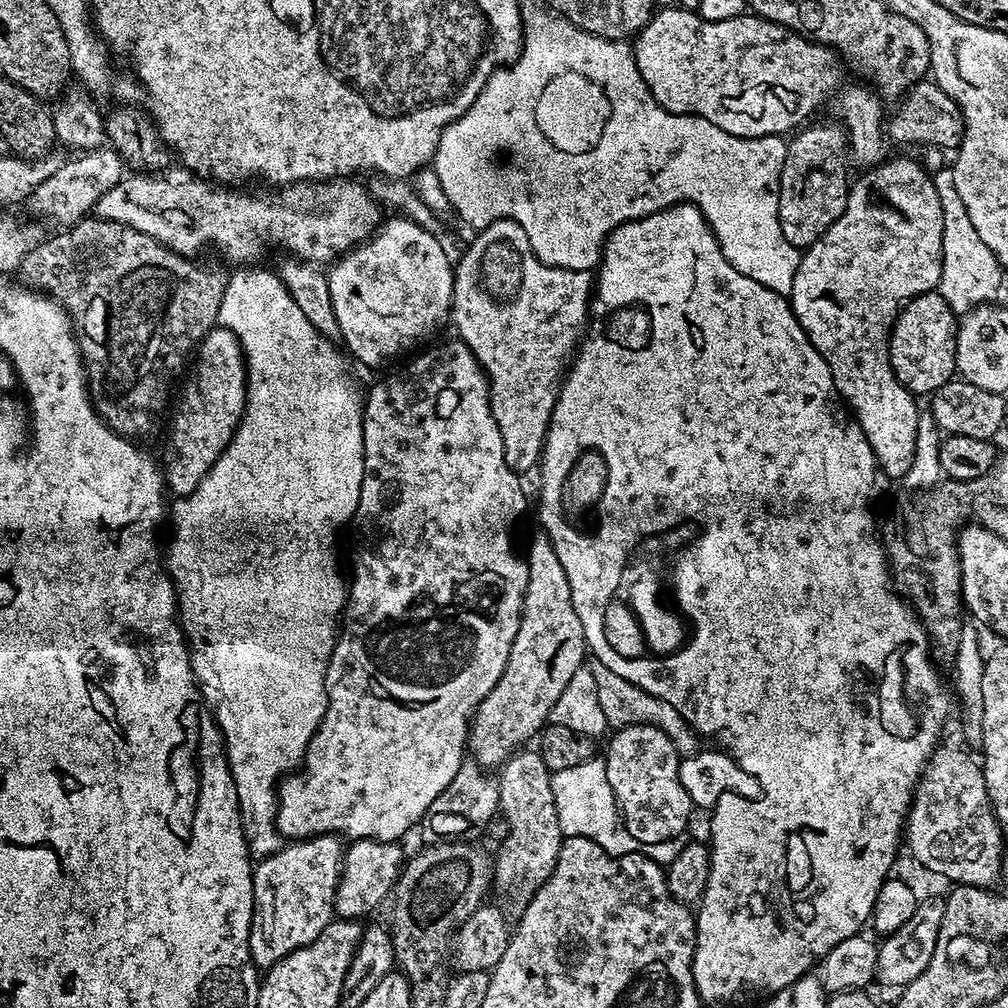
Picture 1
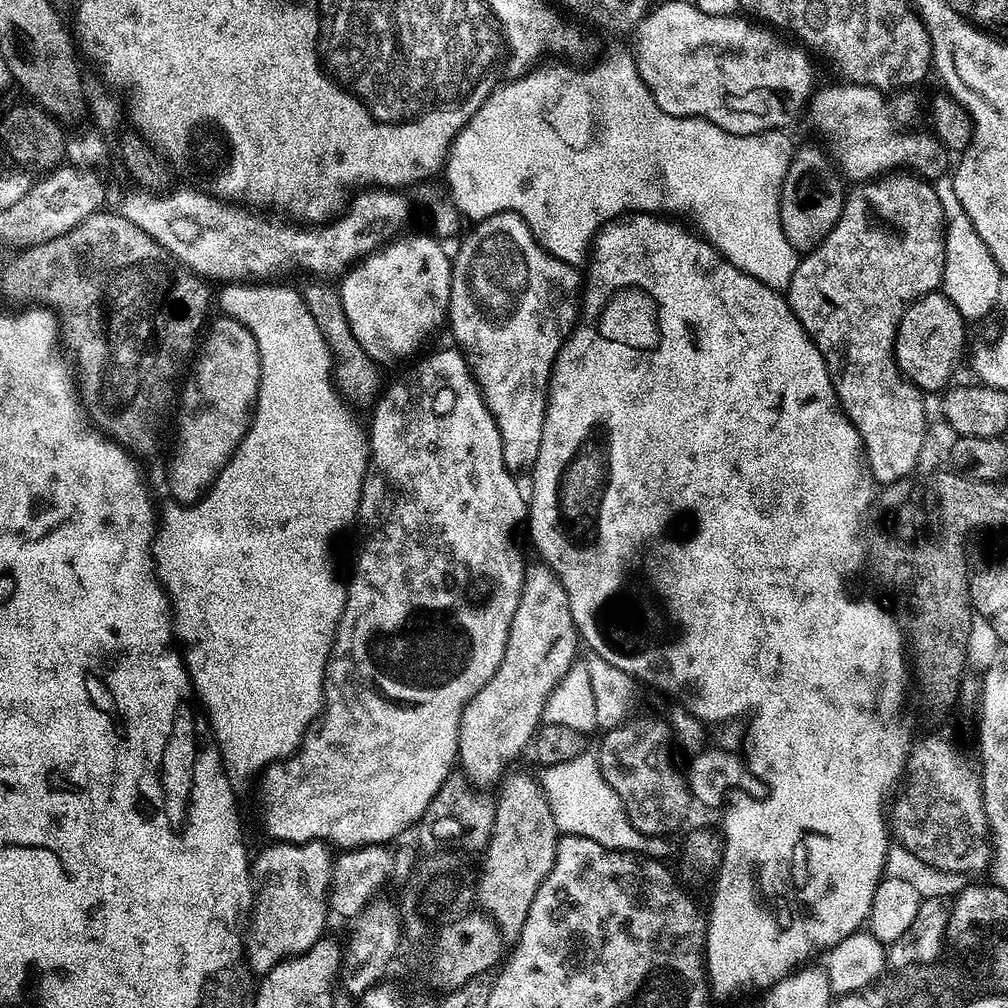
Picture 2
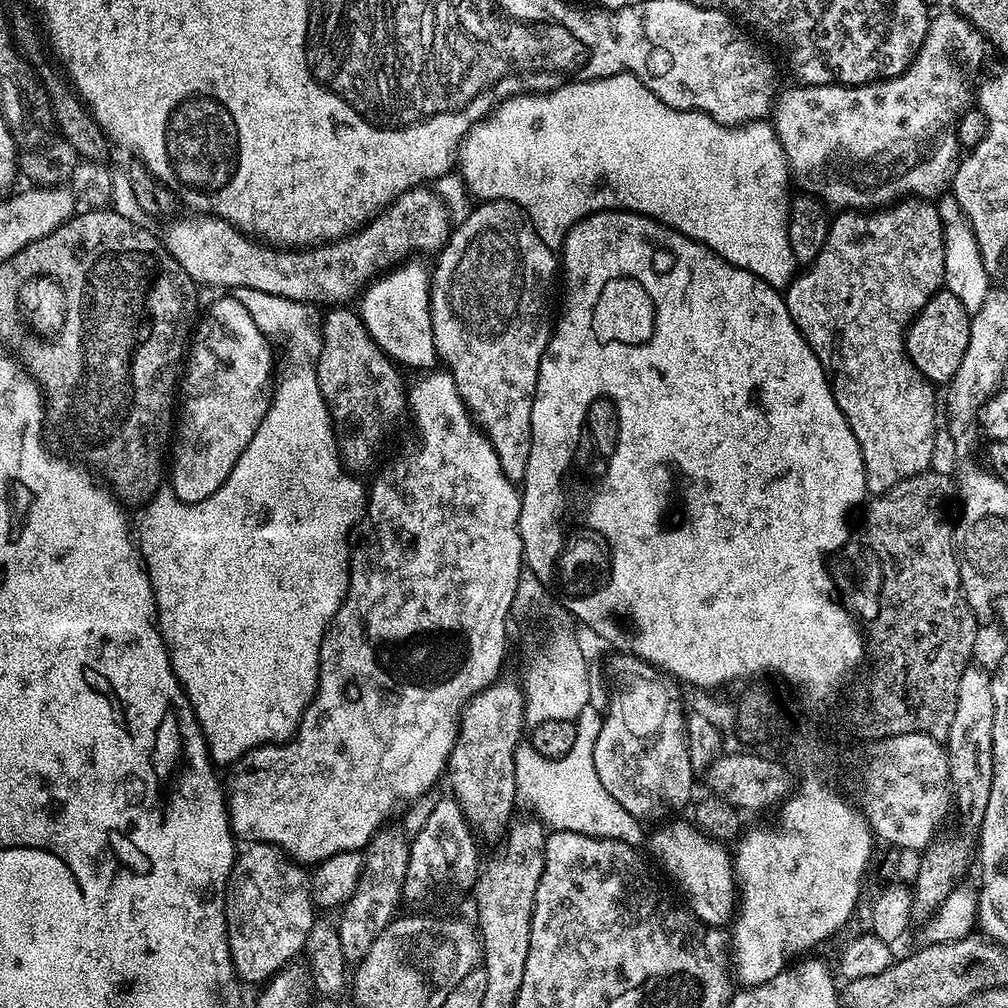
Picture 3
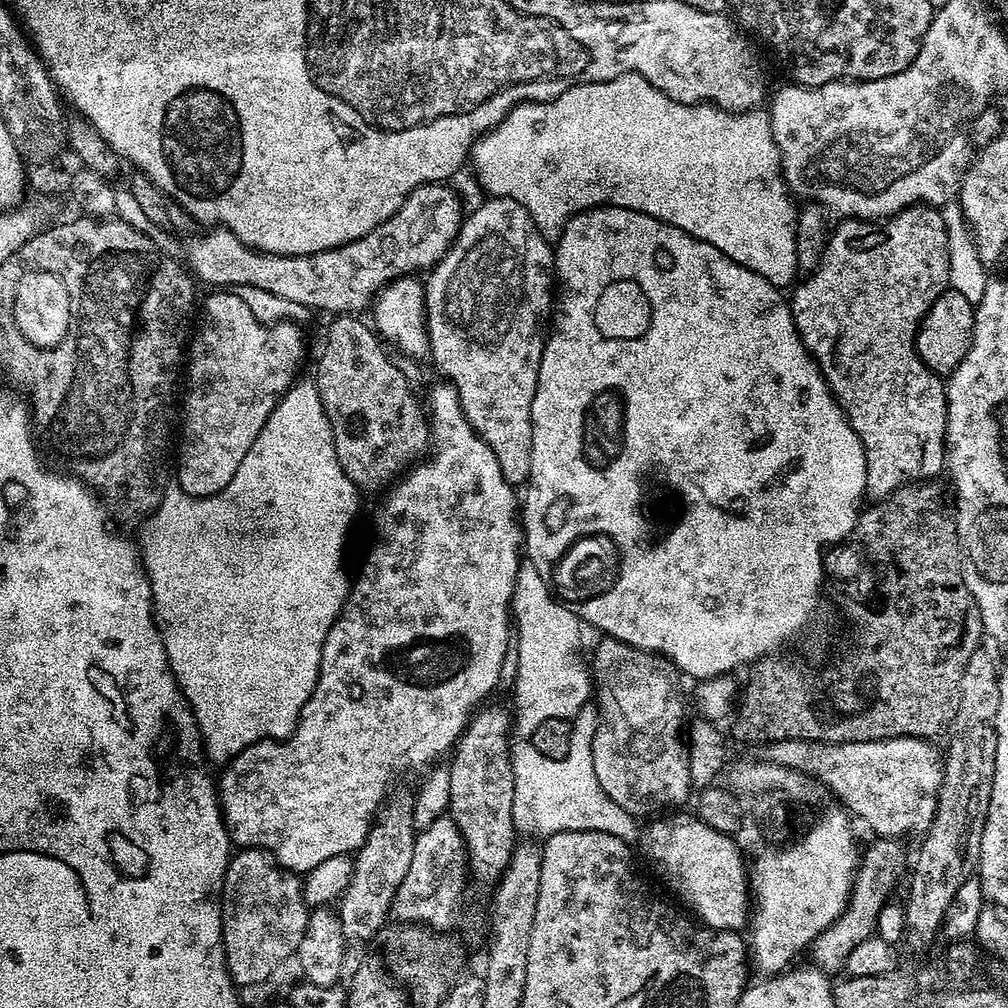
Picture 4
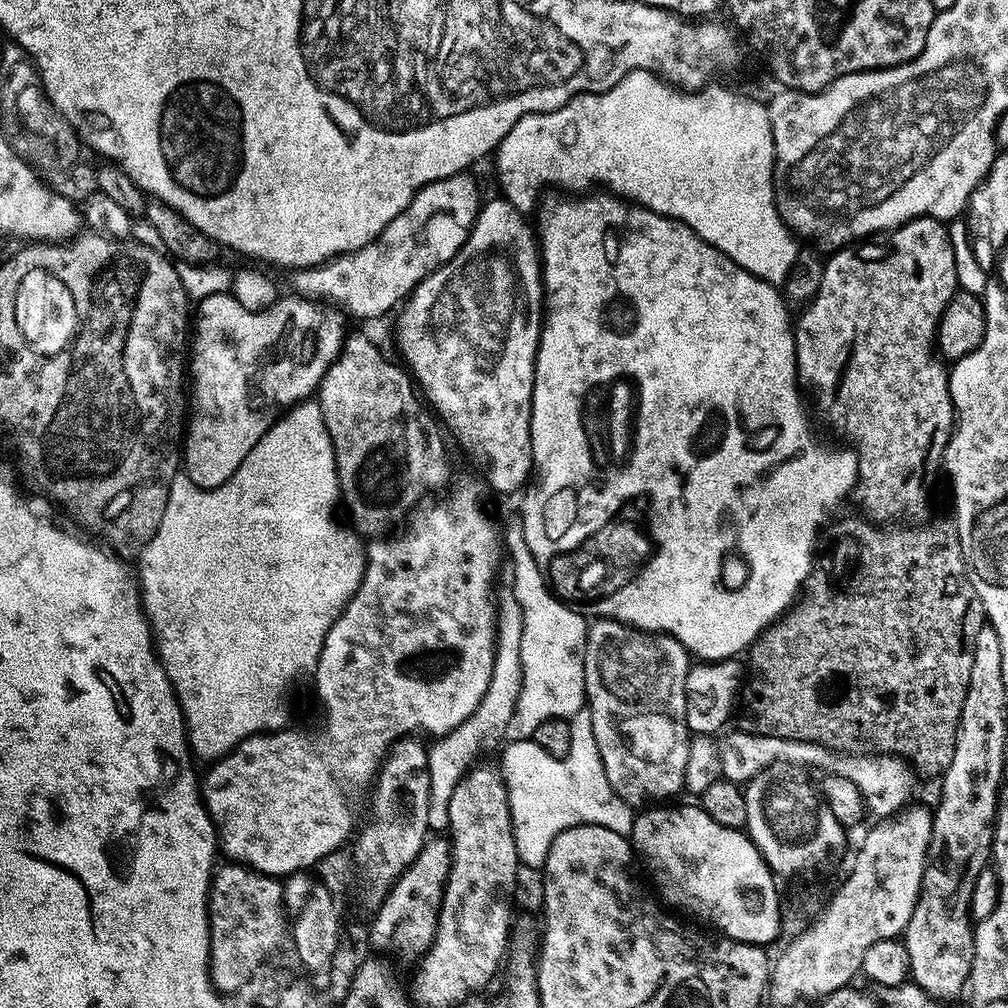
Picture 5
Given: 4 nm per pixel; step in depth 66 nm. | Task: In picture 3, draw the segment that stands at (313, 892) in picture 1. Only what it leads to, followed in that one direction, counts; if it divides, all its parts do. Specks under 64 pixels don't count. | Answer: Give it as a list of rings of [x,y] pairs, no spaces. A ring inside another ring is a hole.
[[[249,843],[236,857],[236,864],[228,879],[228,896],[224,899],[228,923],[228,945],[236,974],[245,985],[263,985],[281,968],[291,965],[296,955],[305,951],[308,935],[317,923],[318,912],[312,902],[312,877],[305,865],[295,861],[273,844]]]

